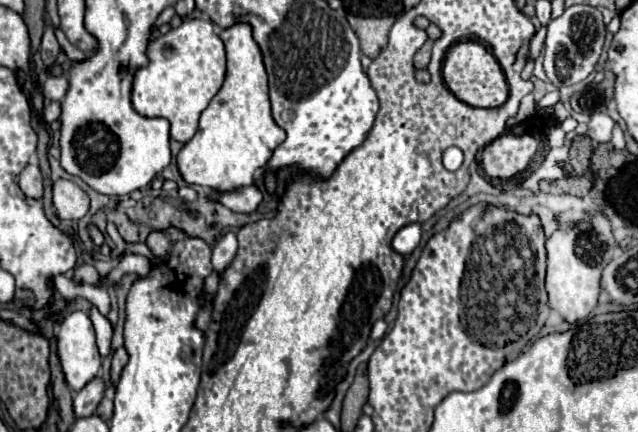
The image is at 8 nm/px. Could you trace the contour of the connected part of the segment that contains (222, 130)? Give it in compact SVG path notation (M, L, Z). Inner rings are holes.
M236 23L222 29L220 39L226 45L228 57L226 79L222 89L202 111L196 135L178 153L178 169L186 183L230 191L252 185L254 171L268 163L274 149L286 139L286 133L272 119L268 75L260 47L252 37L252 27L248 23Z

